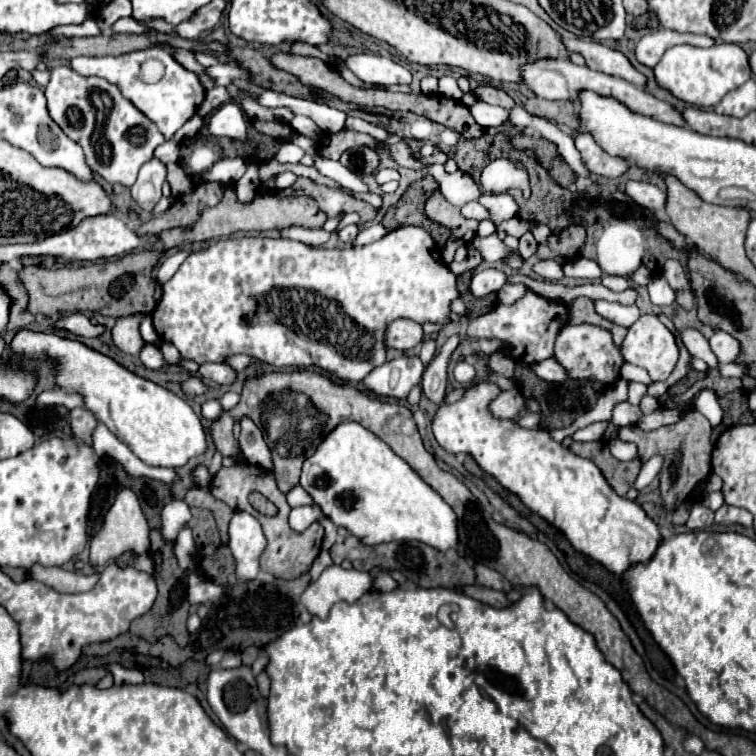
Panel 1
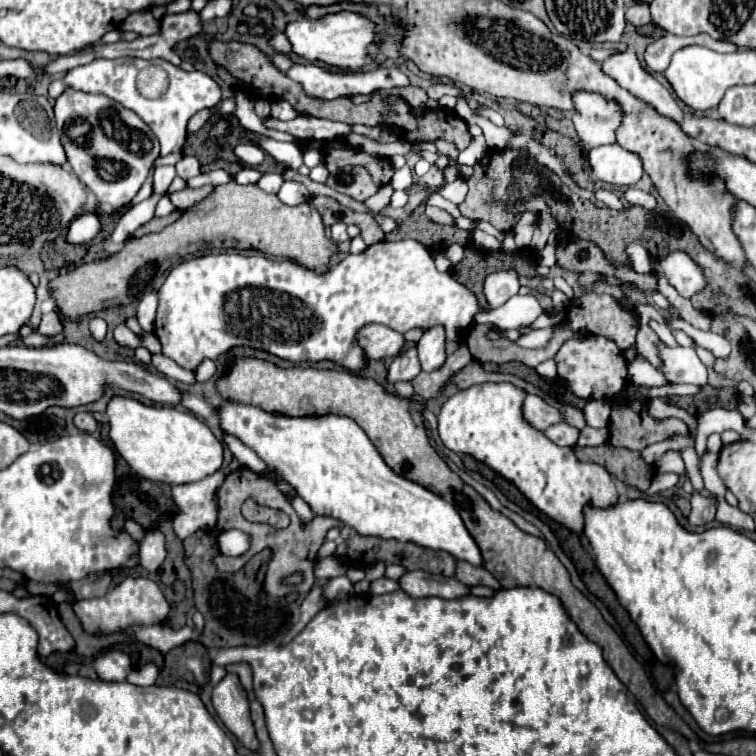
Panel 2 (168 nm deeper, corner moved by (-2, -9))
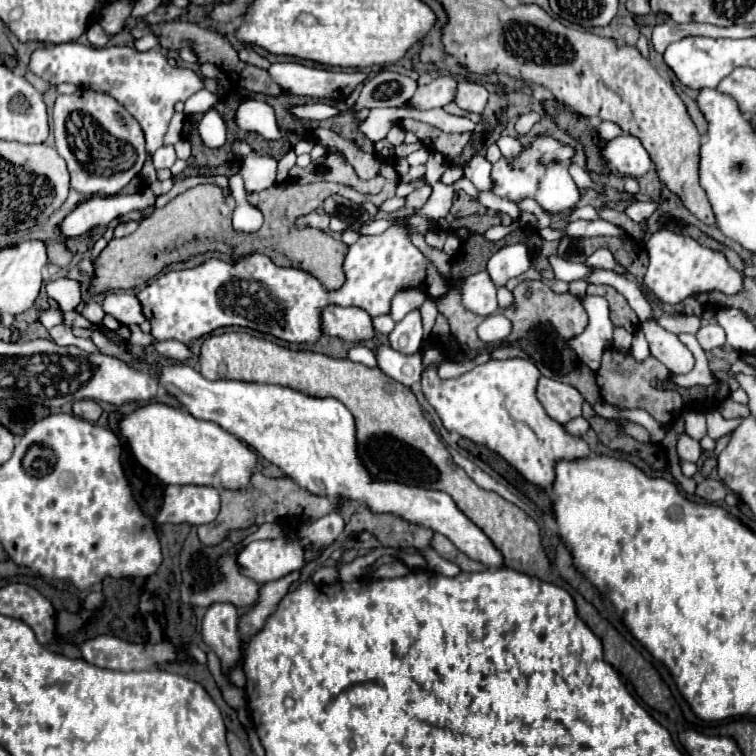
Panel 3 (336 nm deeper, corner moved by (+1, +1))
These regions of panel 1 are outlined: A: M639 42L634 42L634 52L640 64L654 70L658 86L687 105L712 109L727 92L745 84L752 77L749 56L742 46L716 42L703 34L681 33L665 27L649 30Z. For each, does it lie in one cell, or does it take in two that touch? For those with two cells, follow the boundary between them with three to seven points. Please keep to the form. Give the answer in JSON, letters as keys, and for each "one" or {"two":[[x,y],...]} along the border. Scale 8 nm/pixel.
{"A":{"two":[[717,42],[709,46],[691,45],[688,43],[673,45],[653,68]]}}

